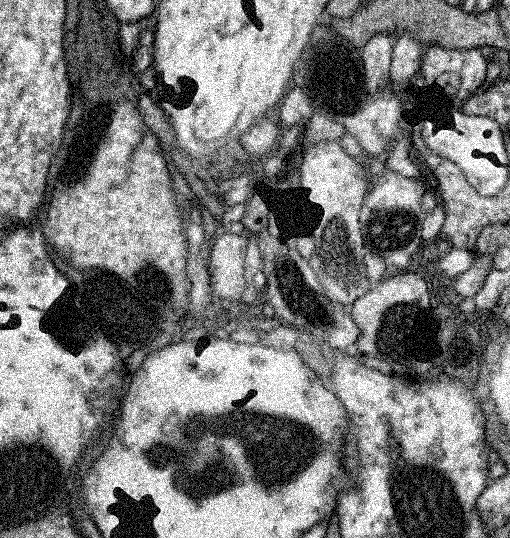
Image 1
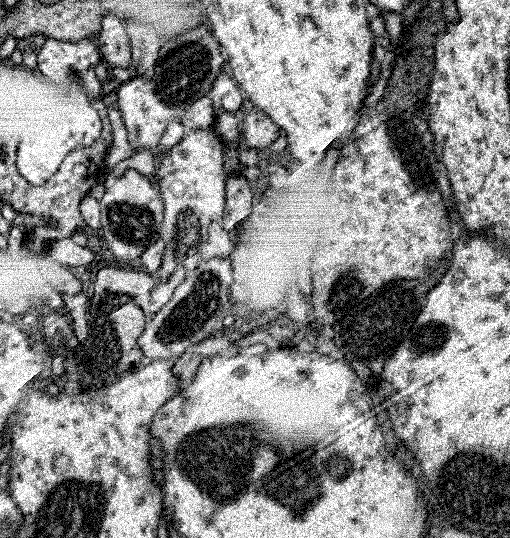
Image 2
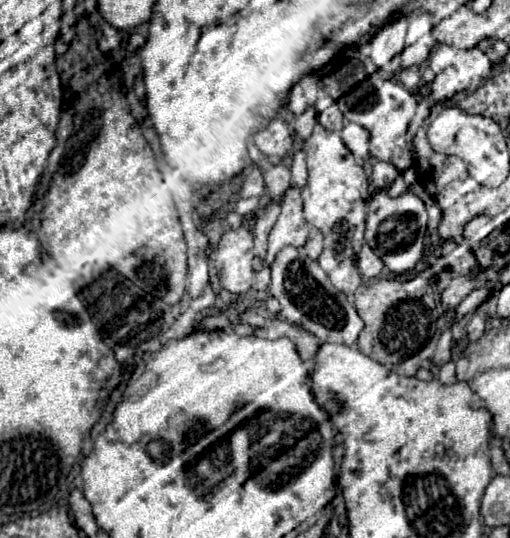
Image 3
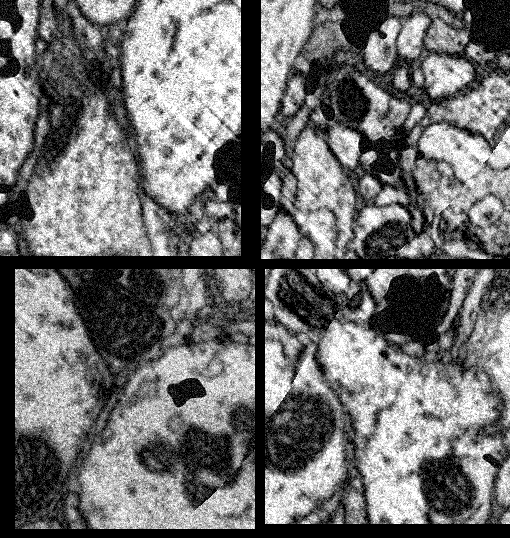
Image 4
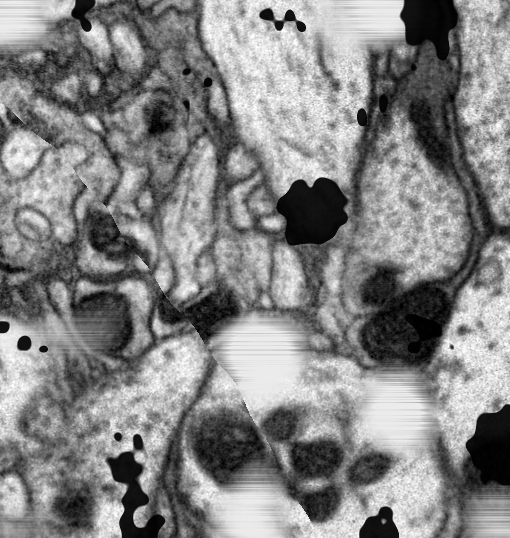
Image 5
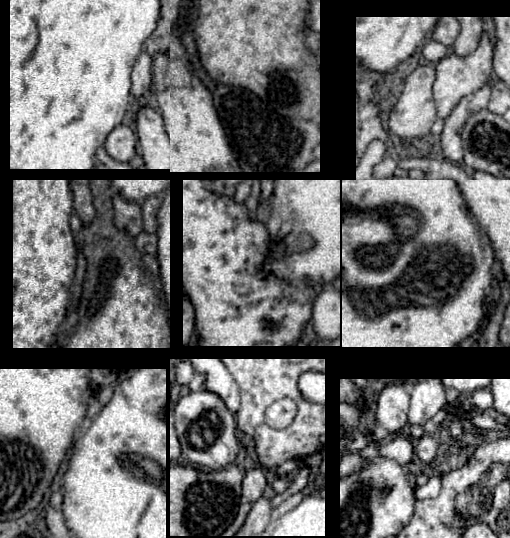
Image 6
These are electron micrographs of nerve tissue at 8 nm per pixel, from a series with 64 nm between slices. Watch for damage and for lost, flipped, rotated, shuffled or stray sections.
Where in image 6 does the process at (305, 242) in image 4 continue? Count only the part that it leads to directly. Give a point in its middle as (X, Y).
(501, 99)

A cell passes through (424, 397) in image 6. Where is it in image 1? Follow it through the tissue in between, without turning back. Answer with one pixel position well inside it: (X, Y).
(407, 56)

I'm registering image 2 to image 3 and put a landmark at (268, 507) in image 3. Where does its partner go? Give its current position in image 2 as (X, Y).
(234, 523)

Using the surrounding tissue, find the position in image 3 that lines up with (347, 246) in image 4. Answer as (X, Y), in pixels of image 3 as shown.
(359, 240)

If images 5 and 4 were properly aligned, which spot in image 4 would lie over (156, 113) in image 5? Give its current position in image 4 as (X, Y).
(356, 103)

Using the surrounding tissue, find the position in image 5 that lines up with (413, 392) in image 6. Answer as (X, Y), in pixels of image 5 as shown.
(105, 24)

